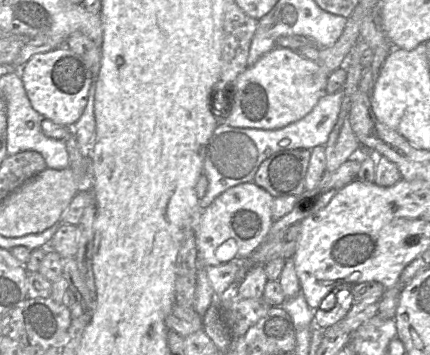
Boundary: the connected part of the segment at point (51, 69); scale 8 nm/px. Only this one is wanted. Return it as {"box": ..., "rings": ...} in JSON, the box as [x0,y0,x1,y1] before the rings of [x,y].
{"box":[19,45,94,127],"rings":[[[66,45],[33,55],[19,75],[32,108],[45,119],[66,127],[73,127],[81,117],[94,80],[85,60]]]}

